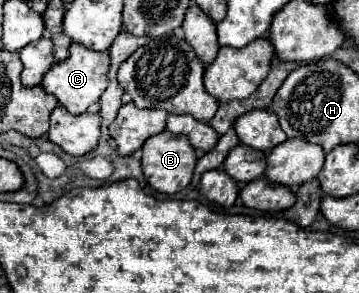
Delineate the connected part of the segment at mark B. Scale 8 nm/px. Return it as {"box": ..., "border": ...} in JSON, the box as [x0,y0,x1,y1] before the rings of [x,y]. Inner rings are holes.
{"box":[142,131,196,195],"border":[[[162,131],[150,137],[142,147],[142,171],[146,181],[160,193],[174,195],[188,187],[192,179],[192,171],[196,165],[196,151],[184,135],[174,135],[170,131]]]}

